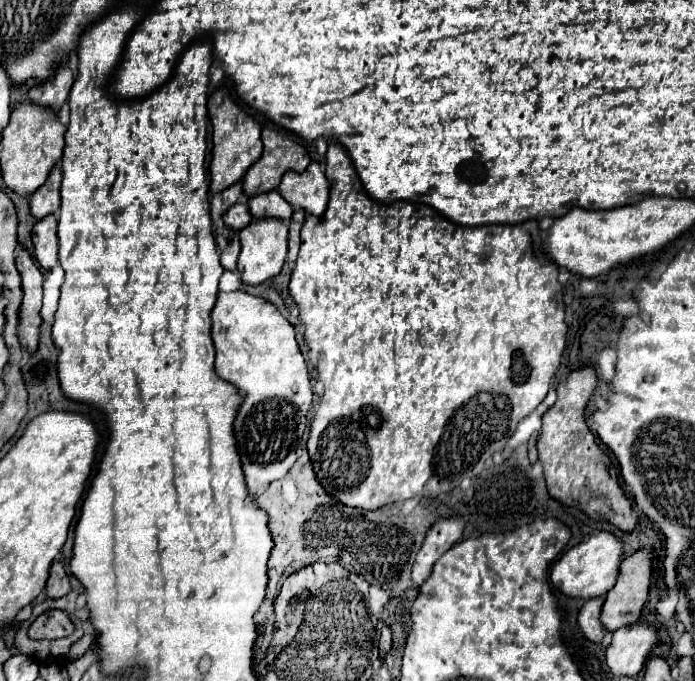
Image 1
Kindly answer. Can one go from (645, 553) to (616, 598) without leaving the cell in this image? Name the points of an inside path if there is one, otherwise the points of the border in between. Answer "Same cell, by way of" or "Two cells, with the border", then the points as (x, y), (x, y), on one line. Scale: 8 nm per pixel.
Same cell, by way of (637, 577)

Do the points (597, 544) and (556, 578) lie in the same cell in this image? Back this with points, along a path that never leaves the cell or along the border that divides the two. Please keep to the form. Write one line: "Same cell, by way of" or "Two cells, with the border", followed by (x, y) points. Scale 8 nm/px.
Same cell, by way of (563, 562)

